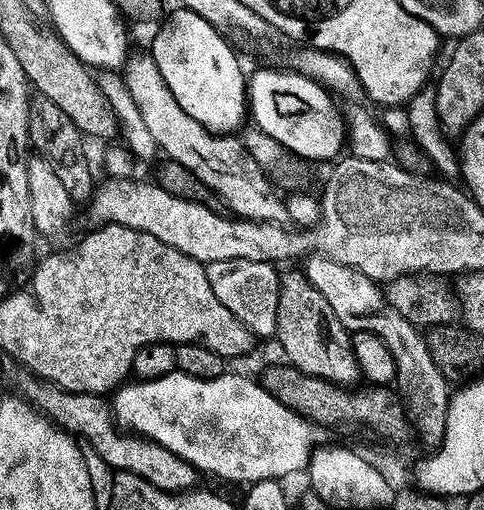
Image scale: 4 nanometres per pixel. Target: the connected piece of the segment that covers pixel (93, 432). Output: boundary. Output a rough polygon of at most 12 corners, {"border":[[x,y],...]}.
{"border":[[69,392],[46,415],[110,468],[163,492],[201,476],[165,446],[120,431],[102,395]]}

